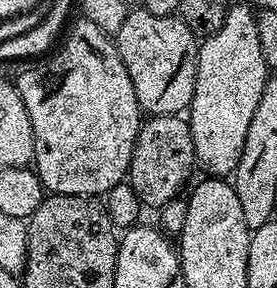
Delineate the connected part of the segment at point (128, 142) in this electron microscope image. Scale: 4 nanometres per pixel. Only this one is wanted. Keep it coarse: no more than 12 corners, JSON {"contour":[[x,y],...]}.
{"contour":[[85,17],[16,79],[56,195],[127,178],[144,112]]}

